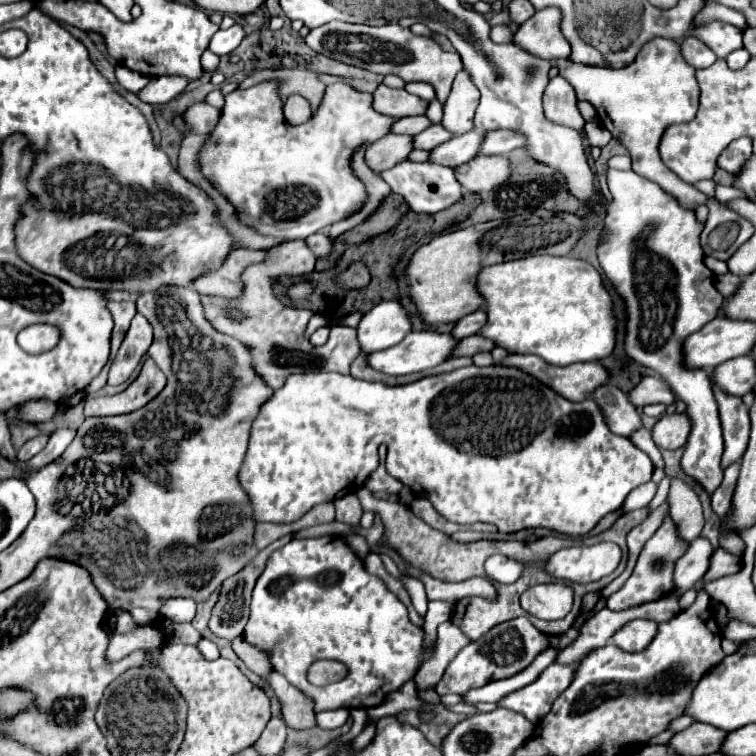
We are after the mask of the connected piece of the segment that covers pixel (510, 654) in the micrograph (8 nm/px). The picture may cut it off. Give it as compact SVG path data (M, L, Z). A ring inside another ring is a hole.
M518 617L506 623L500 623L496 627L492 627L484 637L480 637L478 641L472 641L470 645L466 645L456 657L454 661L446 667L440 683L436 685L436 693L438 695L446 695L446 693L468 693L470 689L482 687L494 679L506 679L516 675L518 671L522 671L524 667L528 667L532 663L532 659L544 651L548 647L548 637L538 631L528 617Z

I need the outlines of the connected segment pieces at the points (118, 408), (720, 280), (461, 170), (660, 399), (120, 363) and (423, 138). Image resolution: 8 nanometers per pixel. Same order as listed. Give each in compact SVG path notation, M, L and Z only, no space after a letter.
M148 357L142 365L136 381L128 385L118 395L112 397L84 397L84 415L86 417L102 417L102 415L122 415L144 407L152 401L166 383L166 375L156 367L156 363Z
M724 273L724 275L716 277L716 289L720 291L720 295L722 295L724 299L732 297L732 293L734 293L736 287L738 287L738 283L740 283L740 277L736 277L736 275L732 275L732 273Z
M478 155L472 161L456 167L454 173L464 189L472 193L482 193L482 191L490 191L496 185L504 183L510 175L510 167L508 167L506 157Z
M644 377L630 393L628 399L634 407L644 407L650 403L674 403L674 393L662 377Z
M136 313L126 333L126 339L110 367L108 385L124 383L132 375L132 371L138 367L142 355L146 355L150 345L152 345L152 325L144 315Z
M430 125L428 129L424 129L422 133L412 137L412 145L414 145L414 149L430 151L432 147L448 141L448 137L452 137L452 135L448 135L448 131L444 131L442 125Z

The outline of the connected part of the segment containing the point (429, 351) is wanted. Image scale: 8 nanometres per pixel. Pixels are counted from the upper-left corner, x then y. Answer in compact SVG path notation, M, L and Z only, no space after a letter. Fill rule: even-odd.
M414 331L408 333L398 345L370 353L366 361L372 369L386 375L410 375L446 361L452 345L456 345L456 341L450 333L438 335L434 331Z

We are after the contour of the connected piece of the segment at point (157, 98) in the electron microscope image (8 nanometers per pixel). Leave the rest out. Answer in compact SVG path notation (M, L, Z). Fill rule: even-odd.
M178 75L176 77L152 77L150 83L138 93L138 97L150 105L168 103L170 99L180 95L186 85L188 85L188 79L178 77Z

